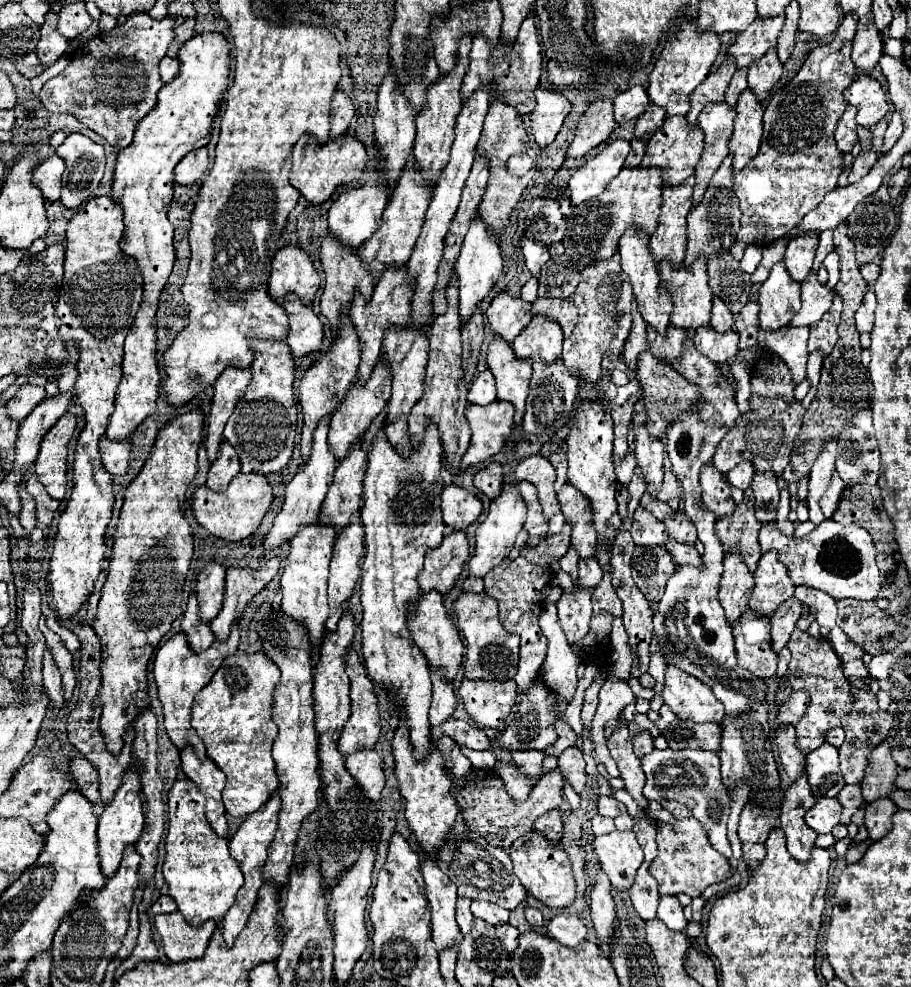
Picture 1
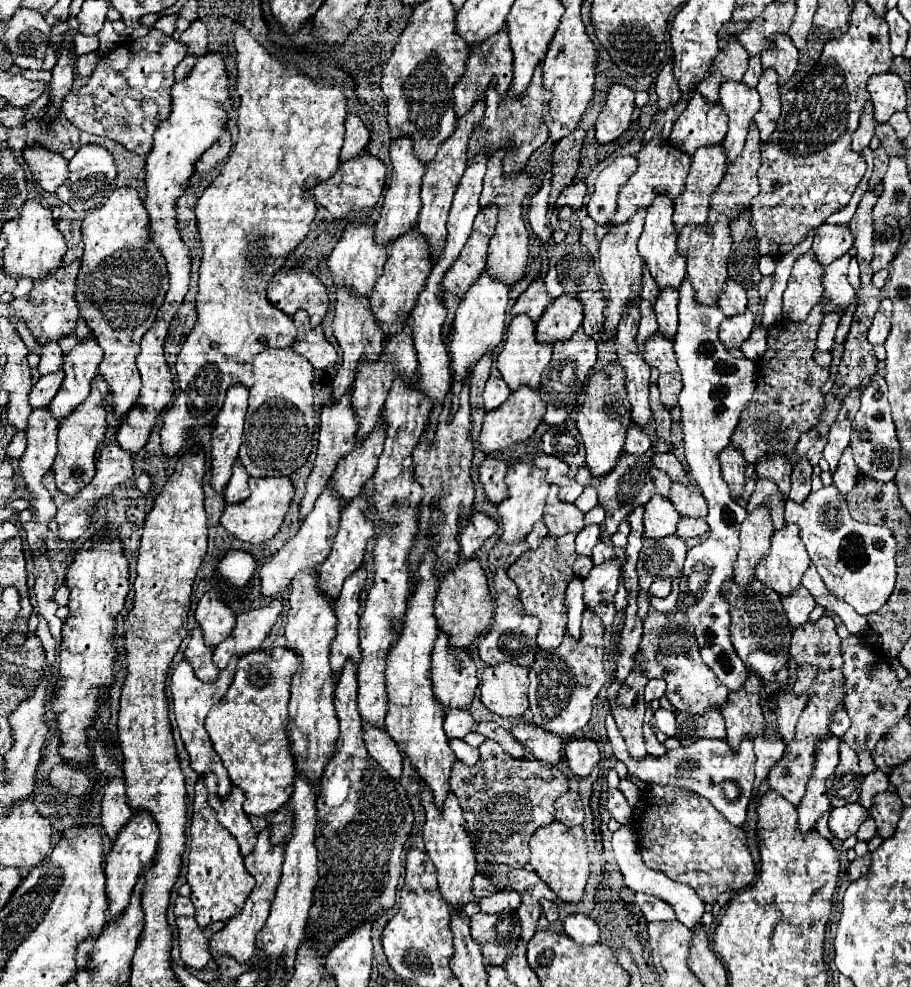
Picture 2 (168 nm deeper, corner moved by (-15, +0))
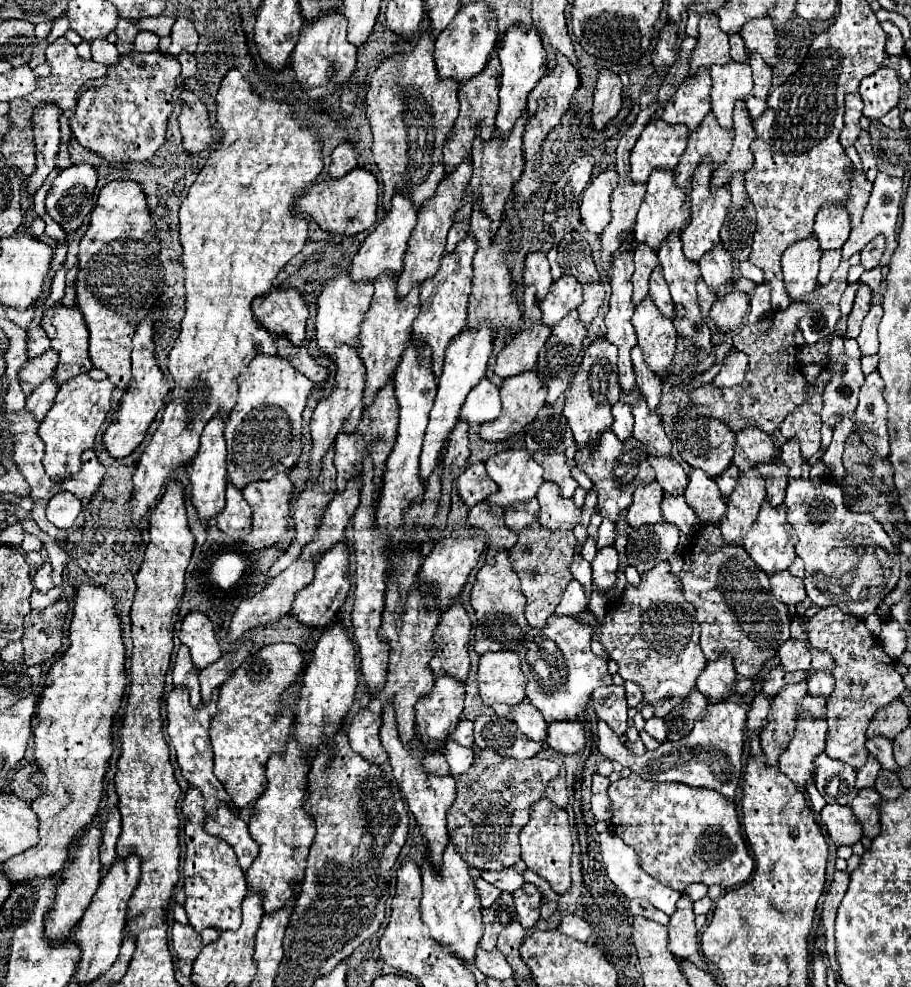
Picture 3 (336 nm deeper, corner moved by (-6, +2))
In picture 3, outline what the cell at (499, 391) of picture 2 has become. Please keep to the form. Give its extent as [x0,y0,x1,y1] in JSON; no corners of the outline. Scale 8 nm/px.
[462,377,502,427]

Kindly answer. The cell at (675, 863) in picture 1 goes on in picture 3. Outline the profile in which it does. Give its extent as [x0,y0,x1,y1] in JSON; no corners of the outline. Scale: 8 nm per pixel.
[608,775,754,893]

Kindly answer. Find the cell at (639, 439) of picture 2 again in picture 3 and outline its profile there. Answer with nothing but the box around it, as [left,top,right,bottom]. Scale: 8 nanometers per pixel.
[612,401,634,439]

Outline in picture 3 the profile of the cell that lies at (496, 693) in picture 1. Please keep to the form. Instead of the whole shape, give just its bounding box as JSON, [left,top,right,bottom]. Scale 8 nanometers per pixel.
[478,651,526,705]

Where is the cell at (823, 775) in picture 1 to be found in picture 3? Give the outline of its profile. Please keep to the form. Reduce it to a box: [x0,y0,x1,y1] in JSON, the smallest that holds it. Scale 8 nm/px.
[814,753,856,805]

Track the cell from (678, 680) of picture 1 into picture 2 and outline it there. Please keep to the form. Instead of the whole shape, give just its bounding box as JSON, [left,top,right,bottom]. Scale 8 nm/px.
[639,607,729,715]

